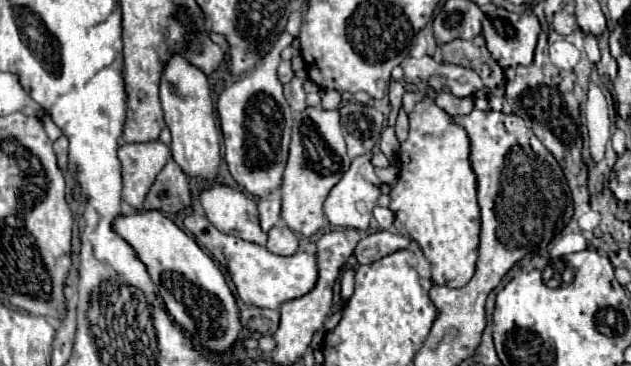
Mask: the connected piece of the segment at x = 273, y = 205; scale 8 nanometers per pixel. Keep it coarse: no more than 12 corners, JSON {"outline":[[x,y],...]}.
{"outline":[[258,200],[260,226],[268,232],[280,222],[278,200]]}

